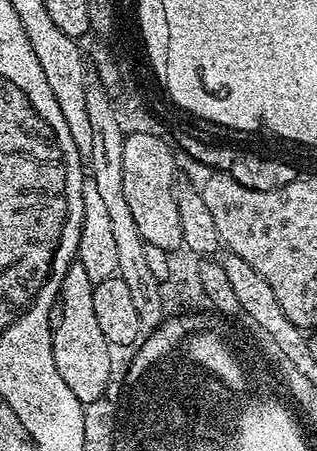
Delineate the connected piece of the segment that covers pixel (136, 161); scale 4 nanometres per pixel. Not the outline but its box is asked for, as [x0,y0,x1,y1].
[123,133,183,251]

